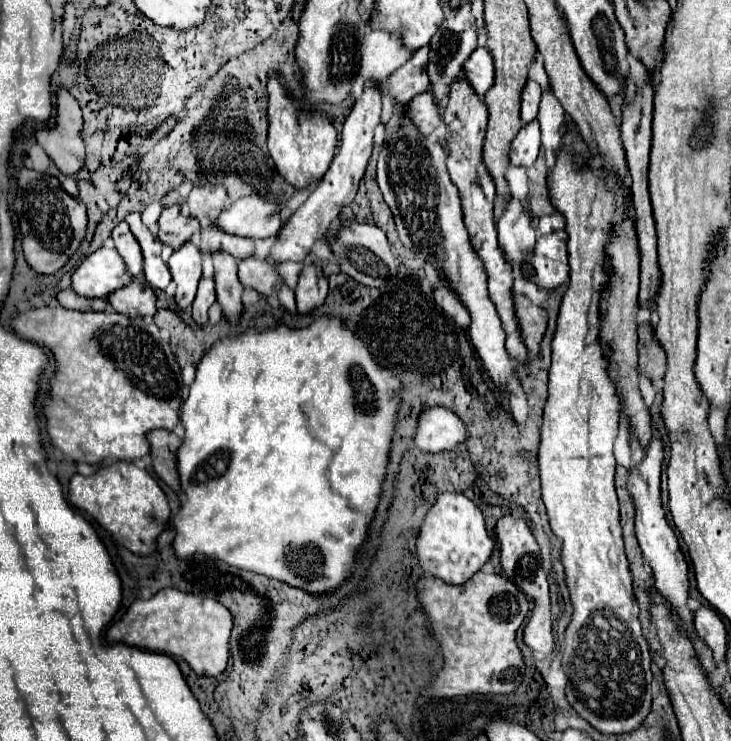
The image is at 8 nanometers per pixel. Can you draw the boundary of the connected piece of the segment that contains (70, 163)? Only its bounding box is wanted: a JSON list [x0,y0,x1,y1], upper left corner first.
[37,89,85,175]

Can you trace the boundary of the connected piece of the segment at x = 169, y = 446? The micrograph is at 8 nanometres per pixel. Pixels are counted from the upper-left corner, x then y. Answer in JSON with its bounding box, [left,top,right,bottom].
[147,429,181,493]

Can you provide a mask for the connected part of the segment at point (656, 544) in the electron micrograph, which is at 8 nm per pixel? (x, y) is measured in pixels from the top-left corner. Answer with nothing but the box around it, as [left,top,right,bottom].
[627,429,715,677]

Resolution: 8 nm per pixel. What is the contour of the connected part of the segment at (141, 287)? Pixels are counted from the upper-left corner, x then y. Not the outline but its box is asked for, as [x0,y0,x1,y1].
[109,281,157,317]

